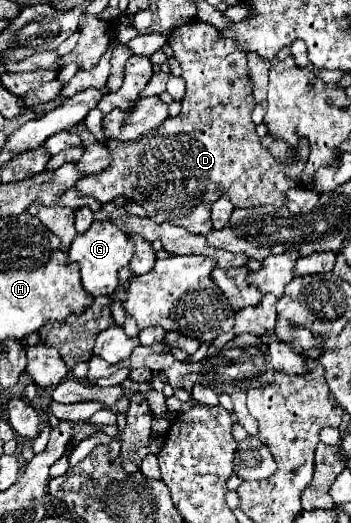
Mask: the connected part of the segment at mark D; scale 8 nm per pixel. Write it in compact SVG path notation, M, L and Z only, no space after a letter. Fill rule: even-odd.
M199 20L173 30L169 46L175 52L175 60L181 64L181 78L187 84L181 112L175 118L165 120L165 124L157 126L153 132L133 140L133 144L109 140L107 148L113 156L113 164L105 172L77 180L77 196L95 198L101 204L115 200L117 196L127 196L139 202L147 210L147 216L157 224L171 222L175 226L183 226L191 234L203 236L211 230L211 206L221 194L227 194L235 208L253 208L263 204L271 204L275 208L285 206L285 190L297 186L297 176L301 174L301 156L297 156L297 164L289 164L289 168L281 168L281 164L267 158L267 148L261 146L251 120L255 100L251 94L251 80L247 76L247 56L237 52L233 40L221 40L215 26Z

